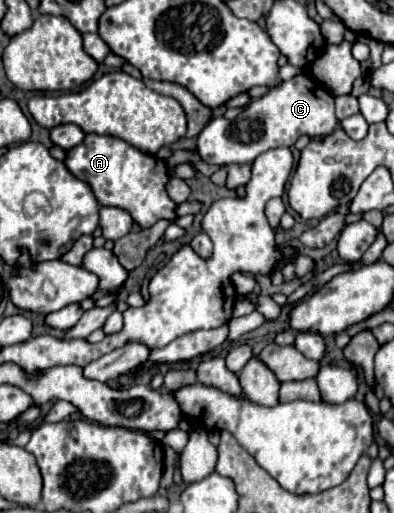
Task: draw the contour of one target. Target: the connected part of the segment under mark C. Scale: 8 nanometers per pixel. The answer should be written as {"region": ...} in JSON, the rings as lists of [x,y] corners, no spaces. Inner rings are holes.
{"region":[[[300,72],[286,82],[274,84],[262,98],[252,100],[232,122],[226,118],[212,118],[198,134],[196,150],[208,164],[252,164],[262,152],[278,146],[292,146],[304,134],[310,136],[310,140],[324,140],[338,124],[334,96],[310,74]]]}

